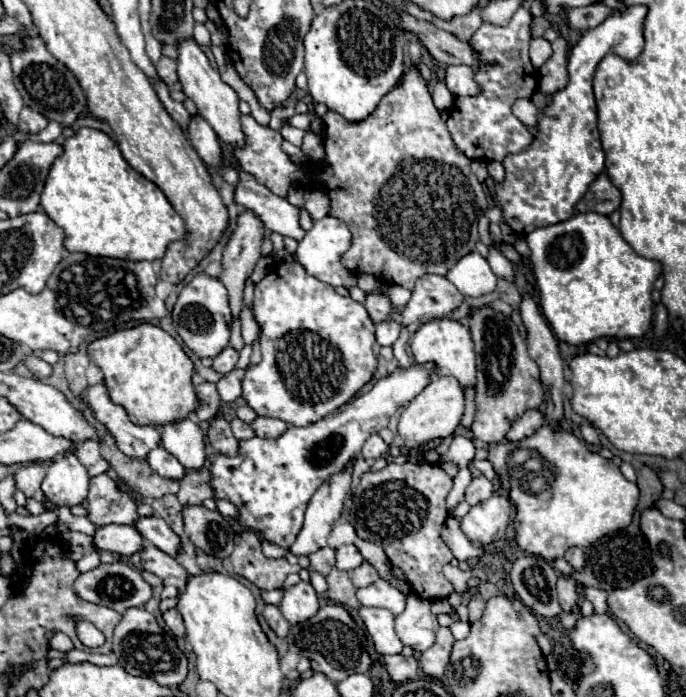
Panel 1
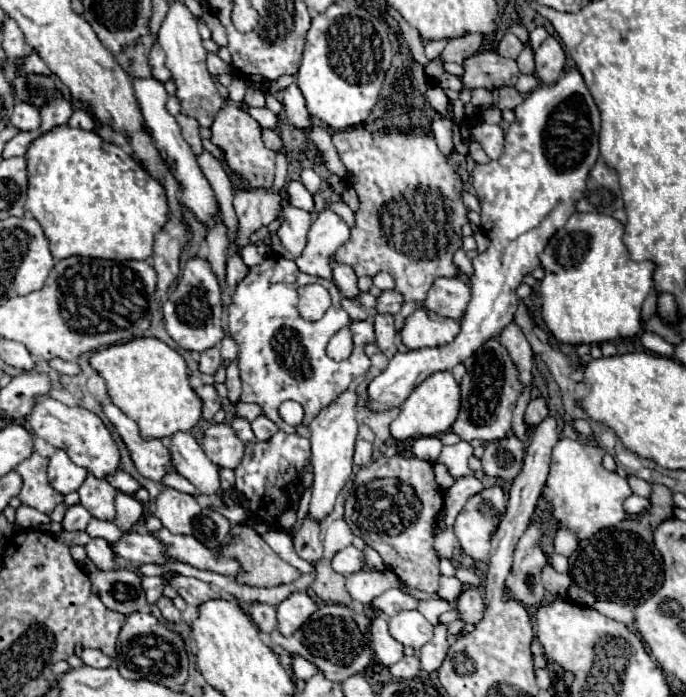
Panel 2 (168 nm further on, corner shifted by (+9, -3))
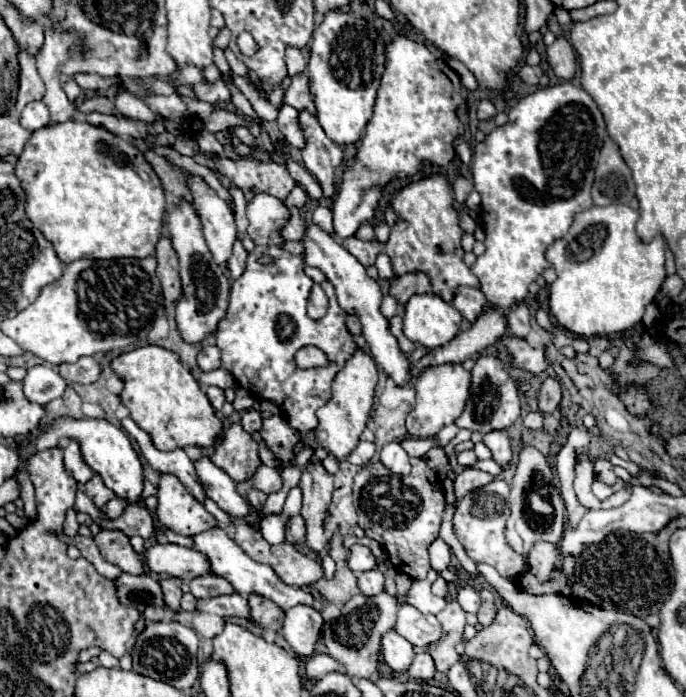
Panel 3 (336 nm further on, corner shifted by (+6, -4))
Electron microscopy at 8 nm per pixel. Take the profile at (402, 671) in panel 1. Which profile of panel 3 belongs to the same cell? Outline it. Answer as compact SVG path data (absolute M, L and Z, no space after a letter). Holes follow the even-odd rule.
M428 652L416 654L416 658L408 670L410 678L414 678L414 680L430 680L434 676L434 672L436 672L436 666L434 666L434 660Z

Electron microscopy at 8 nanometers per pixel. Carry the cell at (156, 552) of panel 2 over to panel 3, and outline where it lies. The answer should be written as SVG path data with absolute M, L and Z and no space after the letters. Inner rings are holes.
M154 544L144 552L144 556L152 572L166 572L168 576L182 578L186 582L196 576L214 574L210 560L194 548L184 548L178 544Z

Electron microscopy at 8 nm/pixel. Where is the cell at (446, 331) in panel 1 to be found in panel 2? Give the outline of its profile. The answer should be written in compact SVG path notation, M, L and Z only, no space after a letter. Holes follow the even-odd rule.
M417 309L411 317L405 319L401 329L401 339L407 349L423 349L423 347L441 347L455 339L459 333L459 321L439 317L425 309Z

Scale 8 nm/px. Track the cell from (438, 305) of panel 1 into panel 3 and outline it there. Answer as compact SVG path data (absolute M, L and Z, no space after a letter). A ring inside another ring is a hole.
M458 288L452 304L470 324L474 324L474 320L486 310L488 300L478 288Z

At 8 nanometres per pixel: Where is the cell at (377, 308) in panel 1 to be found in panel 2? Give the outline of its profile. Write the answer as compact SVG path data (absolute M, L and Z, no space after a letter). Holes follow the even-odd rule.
M383 291L377 297L375 311L377 313L391 313L391 315L395 315L395 313L399 313L401 305L403 305L403 299L401 299L401 295L397 291Z

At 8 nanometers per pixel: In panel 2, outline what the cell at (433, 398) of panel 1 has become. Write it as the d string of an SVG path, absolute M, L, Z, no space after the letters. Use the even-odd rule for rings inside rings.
M439 371L427 377L403 403L399 417L391 423L391 435L397 441L417 439L425 435L441 435L451 429L459 413L459 385L449 371Z

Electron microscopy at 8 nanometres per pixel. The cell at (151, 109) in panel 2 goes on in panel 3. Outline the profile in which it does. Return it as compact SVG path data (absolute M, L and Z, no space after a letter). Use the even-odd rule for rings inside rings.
M190 176L190 188L194 194L194 208L200 214L204 238L216 264L228 274L228 260L232 256L232 244L238 238L234 214L228 210L226 202L216 196L216 192L198 176Z

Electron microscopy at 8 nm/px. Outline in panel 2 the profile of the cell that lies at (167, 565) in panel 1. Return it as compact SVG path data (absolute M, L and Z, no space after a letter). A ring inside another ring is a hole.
M171 573L167 577L167 585L171 585L183 599L185 603L197 607L201 605L203 601L207 599L215 599L215 597L221 597L219 593L215 593L207 583L199 581L199 579L193 579L193 577L185 577L185 575L179 575L179 573Z

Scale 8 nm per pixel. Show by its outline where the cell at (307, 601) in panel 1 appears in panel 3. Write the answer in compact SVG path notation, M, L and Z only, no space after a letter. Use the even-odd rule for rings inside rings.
M294 606L286 610L282 632L290 648L300 658L308 658L308 656L314 656L322 626L324 622L318 610L310 606Z

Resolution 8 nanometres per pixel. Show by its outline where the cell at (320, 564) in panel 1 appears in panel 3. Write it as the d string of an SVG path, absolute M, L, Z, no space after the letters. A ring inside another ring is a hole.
M312 462L302 472L300 488L304 494L302 516L306 518L306 528L308 528L306 544L310 546L310 550L320 552L328 544L328 538L324 536L324 528L322 528L322 518L326 516L326 508L332 500L334 476L324 470L322 462Z

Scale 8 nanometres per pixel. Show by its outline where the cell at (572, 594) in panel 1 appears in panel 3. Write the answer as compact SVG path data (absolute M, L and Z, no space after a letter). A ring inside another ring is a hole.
M538 542L530 548L528 556L528 572L532 572L540 582L546 582L556 568L558 560L558 546L550 542Z

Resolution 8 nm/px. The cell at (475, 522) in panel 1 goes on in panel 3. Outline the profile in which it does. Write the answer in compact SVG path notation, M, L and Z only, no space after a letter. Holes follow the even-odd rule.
M492 480L490 484L466 494L458 502L452 522L454 522L454 534L458 536L466 554L474 562L490 564L492 568L498 570L502 578L514 580L526 570L526 560L522 560L522 556L518 556L518 552L514 552L506 542L504 526L508 516L510 516L510 486L504 480Z

